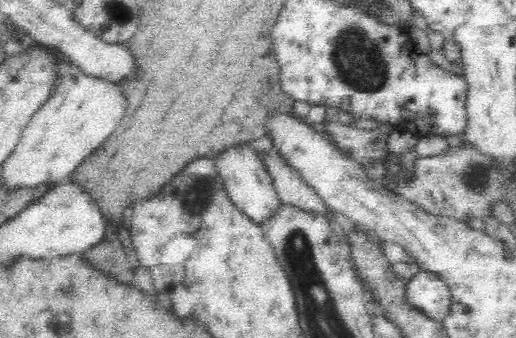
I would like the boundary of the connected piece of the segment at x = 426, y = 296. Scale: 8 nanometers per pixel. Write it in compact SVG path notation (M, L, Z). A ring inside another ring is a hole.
M425 269L408 281L407 298L430 317L442 320L450 315L451 307L454 306L449 284L439 274Z

